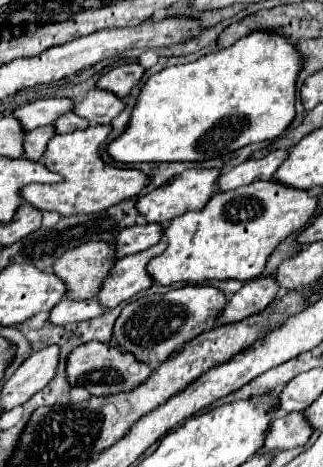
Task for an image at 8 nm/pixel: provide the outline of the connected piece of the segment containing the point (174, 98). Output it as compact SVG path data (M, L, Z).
M254 31L228 49L218 49L192 63L166 67L148 77L138 93L126 129L106 145L106 151L118 163L206 161L212 157L224 157L248 143L272 141L282 135L294 119L296 77L300 67L302 57L298 49L288 43L286 37L268 31Z

